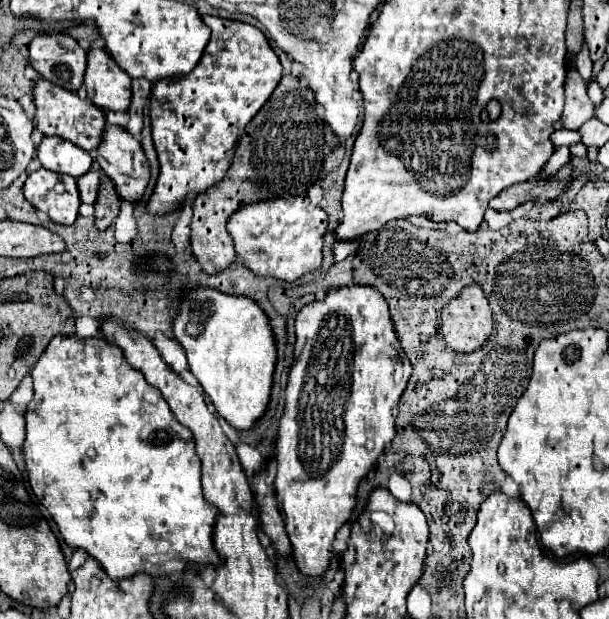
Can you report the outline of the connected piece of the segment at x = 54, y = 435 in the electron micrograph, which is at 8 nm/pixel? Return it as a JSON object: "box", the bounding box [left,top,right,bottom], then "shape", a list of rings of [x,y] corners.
{"box":[23,334,221,580],"shape":[[[75,334],[73,336],[55,336],[49,342],[49,346],[45,348],[45,352],[41,354],[35,368],[31,370],[31,378],[33,378],[35,394],[33,394],[33,400],[29,402],[27,412],[25,412],[25,422],[27,422],[27,426],[25,426],[27,434],[25,434],[25,444],[23,444],[25,468],[27,468],[27,476],[29,476],[29,484],[31,484],[33,494],[37,498],[41,498],[41,504],[49,510],[49,514],[55,520],[55,524],[57,524],[67,546],[87,550],[87,554],[97,558],[99,564],[109,574],[109,578],[113,578],[113,580],[133,576],[135,572],[147,572],[151,576],[179,574],[187,566],[187,564],[183,564],[183,560],[191,560],[193,566],[221,564],[221,560],[213,548],[213,540],[211,540],[213,522],[215,522],[219,512],[215,506],[211,506],[203,498],[203,492],[201,492],[201,460],[195,454],[193,434],[187,426],[175,422],[175,416],[163,398],[159,398],[157,402],[149,402],[145,398],[145,392],[149,392],[153,388],[147,384],[147,380],[143,378],[143,374],[139,370],[129,366],[123,352],[115,344],[109,344],[103,338],[79,338]]]}

